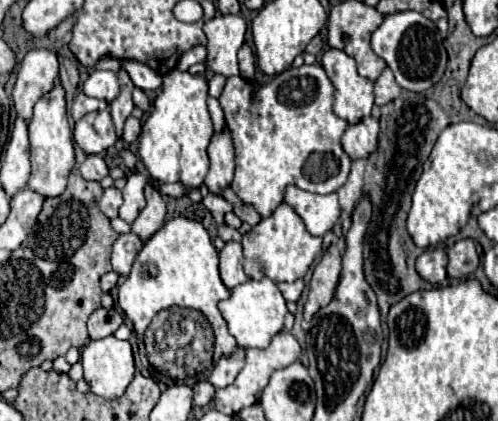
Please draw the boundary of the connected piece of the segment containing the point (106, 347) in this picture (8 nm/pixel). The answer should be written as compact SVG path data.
M107 336L101 340L91 340L81 352L81 364L85 370L85 380L91 386L91 392L103 398L119 398L135 374L133 348L129 340L117 340L115 336Z

